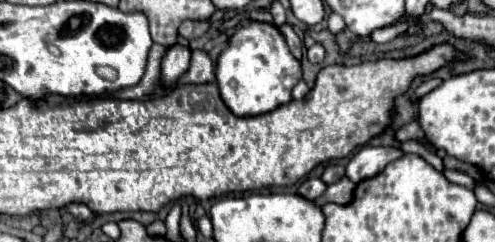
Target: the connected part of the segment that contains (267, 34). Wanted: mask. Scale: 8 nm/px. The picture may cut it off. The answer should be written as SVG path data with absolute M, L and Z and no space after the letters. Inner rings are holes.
M246 21L228 37L226 49L216 59L216 85L224 105L236 117L264 115L292 101L292 87L302 79L302 67L290 53L280 29L272 23Z

